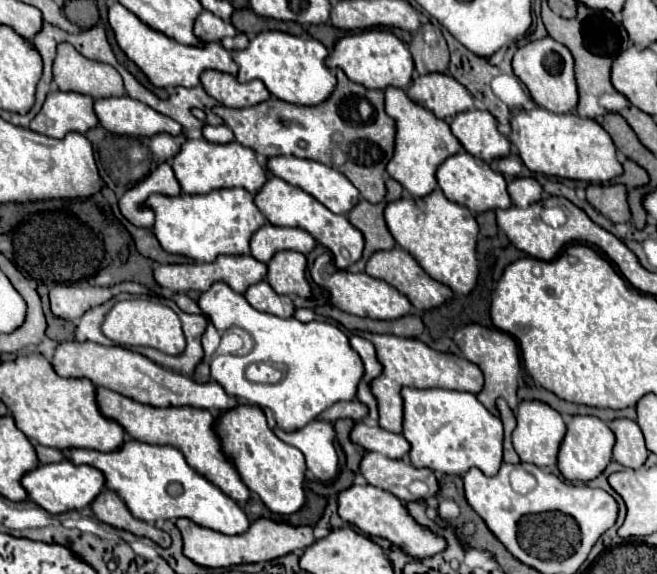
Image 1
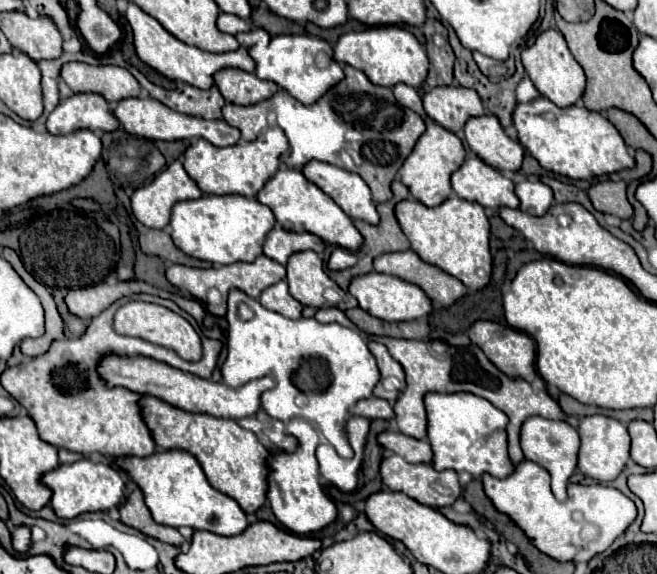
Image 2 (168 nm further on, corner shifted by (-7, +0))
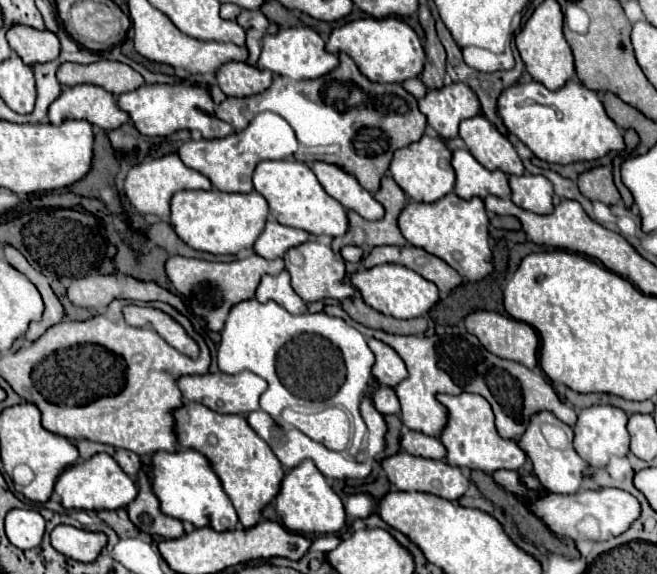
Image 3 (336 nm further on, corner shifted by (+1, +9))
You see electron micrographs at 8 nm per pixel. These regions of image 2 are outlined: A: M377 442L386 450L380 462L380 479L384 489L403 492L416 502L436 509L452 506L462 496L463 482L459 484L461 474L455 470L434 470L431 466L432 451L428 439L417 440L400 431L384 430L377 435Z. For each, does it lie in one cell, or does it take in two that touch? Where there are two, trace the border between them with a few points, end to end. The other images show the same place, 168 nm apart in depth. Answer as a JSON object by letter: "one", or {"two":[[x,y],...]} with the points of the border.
{"A":{"two":[[386,454],[388,452],[397,453],[409,462],[430,464]]}}

